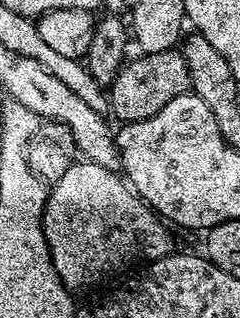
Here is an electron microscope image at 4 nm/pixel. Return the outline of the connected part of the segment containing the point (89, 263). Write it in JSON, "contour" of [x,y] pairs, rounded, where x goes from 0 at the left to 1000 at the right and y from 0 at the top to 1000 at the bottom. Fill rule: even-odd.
{"contour":[[[354,497],[283,522],[271,547],[221,569],[192,619],[192,657],[175,664],[175,720],[233,862],[296,912],[375,906],[388,893],[417,890],[438,868],[458,868],[571,818],[663,818],[717,792],[713,720],[675,682],[579,623],[571,604],[479,531],[400,522],[400,509]]]}

